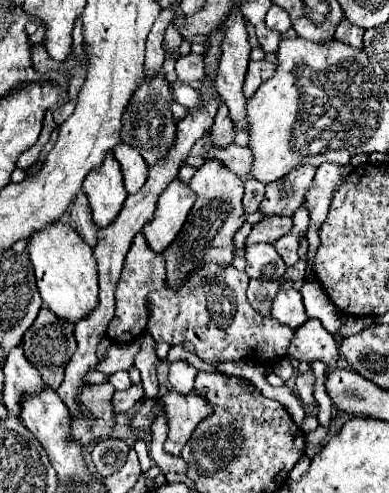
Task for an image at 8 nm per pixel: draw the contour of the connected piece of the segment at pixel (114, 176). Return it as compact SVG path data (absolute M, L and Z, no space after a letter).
M111 151L105 155L105 161L97 169L91 169L87 173L83 181L83 191L87 193L93 211L93 221L99 227L109 225L121 211L123 201L127 199L123 175Z

